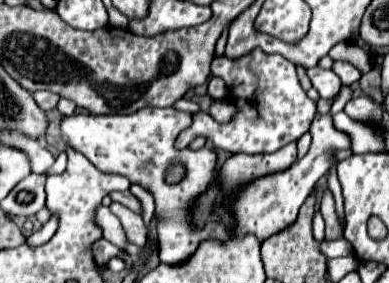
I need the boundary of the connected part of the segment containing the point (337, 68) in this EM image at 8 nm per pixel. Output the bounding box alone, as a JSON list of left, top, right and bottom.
[332,62,362,86]

